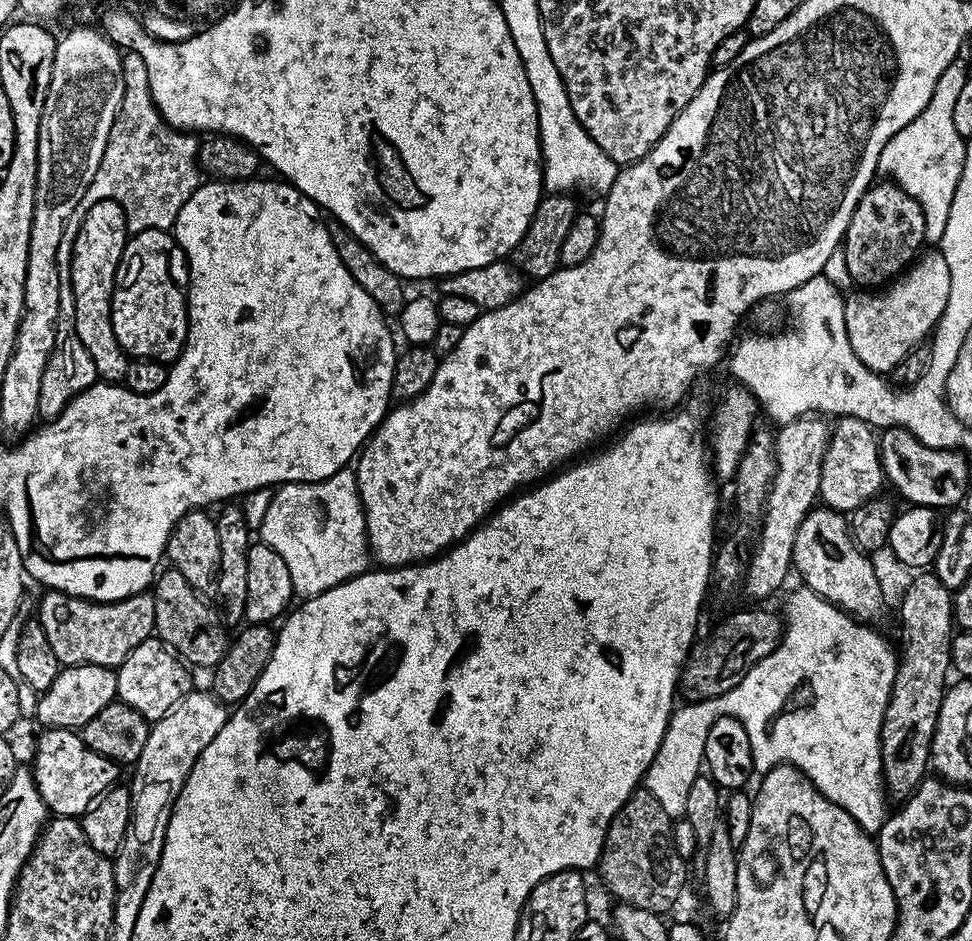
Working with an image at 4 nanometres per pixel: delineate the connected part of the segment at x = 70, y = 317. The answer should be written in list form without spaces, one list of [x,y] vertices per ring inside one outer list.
[[[125,51],[122,56],[122,102],[116,111],[114,126],[110,126],[110,138],[106,142],[106,150],[102,154],[102,162],[98,174],[94,174],[94,182],[86,186],[86,194],[82,194],[82,202],[74,206],[70,218],[66,218],[66,230],[62,234],[62,242],[58,242],[58,322],[54,330],[54,350],[50,350],[50,362],[46,362],[46,371],[42,373],[42,390],[38,394],[39,419],[44,422],[55,420],[62,410],[78,394],[85,392],[89,386],[97,383],[98,377],[94,370],[94,362],[86,346],[82,346],[82,338],[78,338],[78,330],[74,322],[74,294],[70,266],[72,265],[72,237],[78,234],[84,215],[94,206],[94,202],[117,200],[122,206],[124,217],[128,223],[129,233],[135,234],[142,230],[162,228],[171,229],[175,225],[182,206],[194,194],[194,190],[202,183],[202,173],[198,167],[200,140],[191,131],[173,128],[160,117],[160,112],[152,100],[146,78],[146,62],[136,52]]]

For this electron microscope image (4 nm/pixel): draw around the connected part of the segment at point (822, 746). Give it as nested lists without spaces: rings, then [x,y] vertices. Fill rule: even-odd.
[[[803,586],[797,588],[797,592],[789,598],[784,612],[782,611],[782,619],[786,625],[784,635],[781,636],[778,647],[769,656],[762,658],[758,662],[758,666],[754,666],[754,670],[750,670],[750,674],[746,674],[746,678],[742,678],[742,682],[738,682],[738,686],[734,686],[734,690],[730,690],[721,696],[715,696],[712,700],[698,700],[685,703],[683,705],[685,708],[677,707],[673,711],[671,718],[668,720],[666,734],[662,738],[662,746],[658,746],[658,754],[654,758],[651,766],[648,767],[647,772],[644,773],[642,781],[643,787],[647,788],[650,794],[654,794],[654,798],[658,798],[662,810],[666,810],[668,816],[673,818],[683,817],[684,811],[686,810],[686,794],[690,791],[690,782],[694,782],[694,778],[701,775],[702,772],[706,734],[710,730],[710,726],[714,726],[714,722],[719,716],[733,716],[735,720],[742,722],[742,726],[746,726],[748,732],[758,734],[758,768],[761,773],[768,772],[780,764],[792,765],[827,800],[834,802],[838,806],[842,806],[842,810],[846,810],[846,814],[850,814],[850,818],[854,818],[854,822],[858,822],[858,826],[862,831],[869,834],[879,833],[886,819],[886,811],[884,812],[884,800],[886,801],[884,771],[880,769],[880,727],[882,726],[882,718],[888,705],[888,699],[890,698],[892,683],[896,677],[897,653],[893,649],[892,652],[888,649],[887,642],[872,629],[875,627],[855,620],[854,617],[843,612],[838,606],[834,606],[829,600],[823,600],[821,596],[814,594],[809,588]]]

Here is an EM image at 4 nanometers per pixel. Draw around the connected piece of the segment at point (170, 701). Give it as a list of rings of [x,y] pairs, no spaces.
[[[149,638],[138,642],[120,667],[116,669],[118,678],[118,690],[116,691],[119,703],[138,710],[149,722],[162,719],[182,698],[186,698],[188,692],[193,691],[192,676],[189,665],[181,660],[167,644],[159,638]]]

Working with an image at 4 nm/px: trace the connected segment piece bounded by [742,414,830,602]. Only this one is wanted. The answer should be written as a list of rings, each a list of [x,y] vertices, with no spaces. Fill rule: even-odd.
[[[816,414],[786,422],[775,429],[776,473],[768,492],[768,501],[764,503],[764,518],[760,521],[758,543],[751,549],[746,575],[742,581],[742,588],[756,602],[764,602],[767,596],[774,595],[783,586],[788,572],[790,576],[798,526],[802,526],[802,518],[806,518],[806,514],[812,511],[820,494],[822,462],[828,449],[829,435],[829,421]]]

